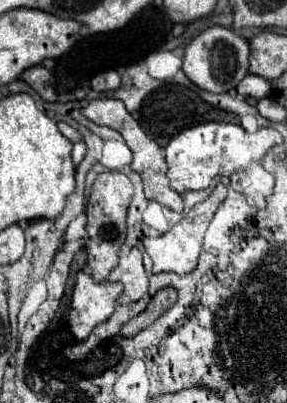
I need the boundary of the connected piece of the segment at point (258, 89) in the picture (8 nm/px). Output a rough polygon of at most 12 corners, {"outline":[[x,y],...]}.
{"outline":[[247,75],[237,93],[263,99],[271,95],[271,83],[259,75]]}

